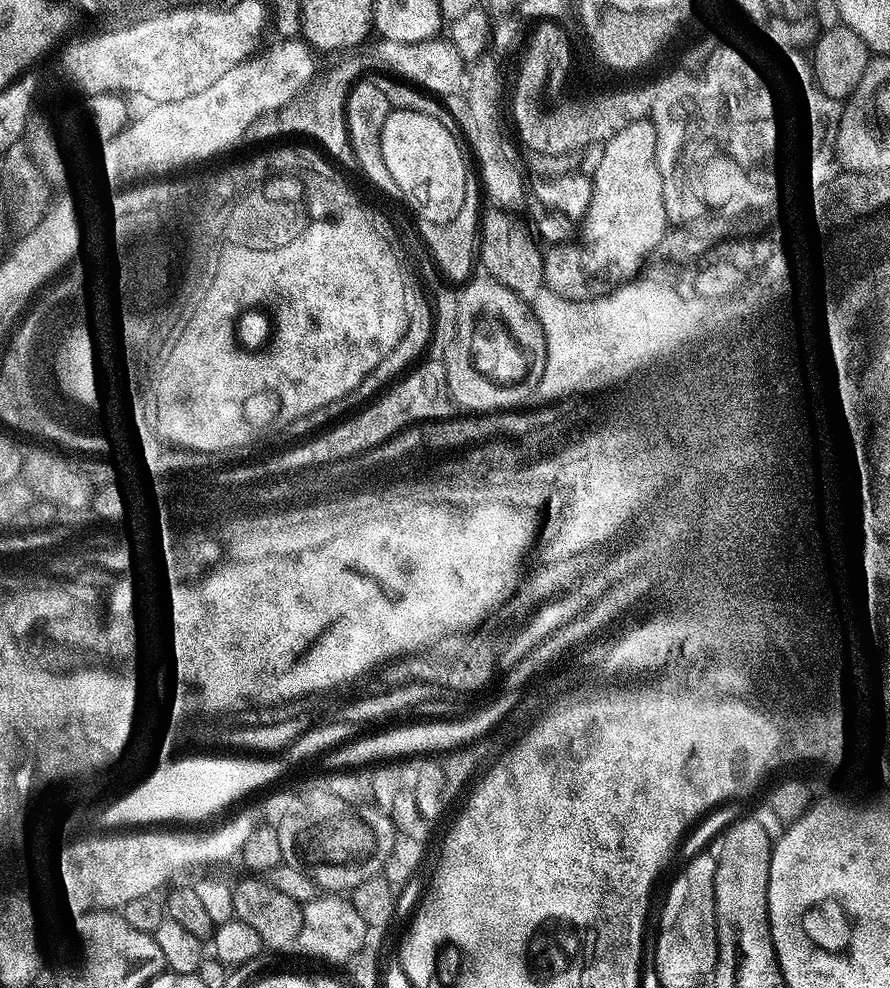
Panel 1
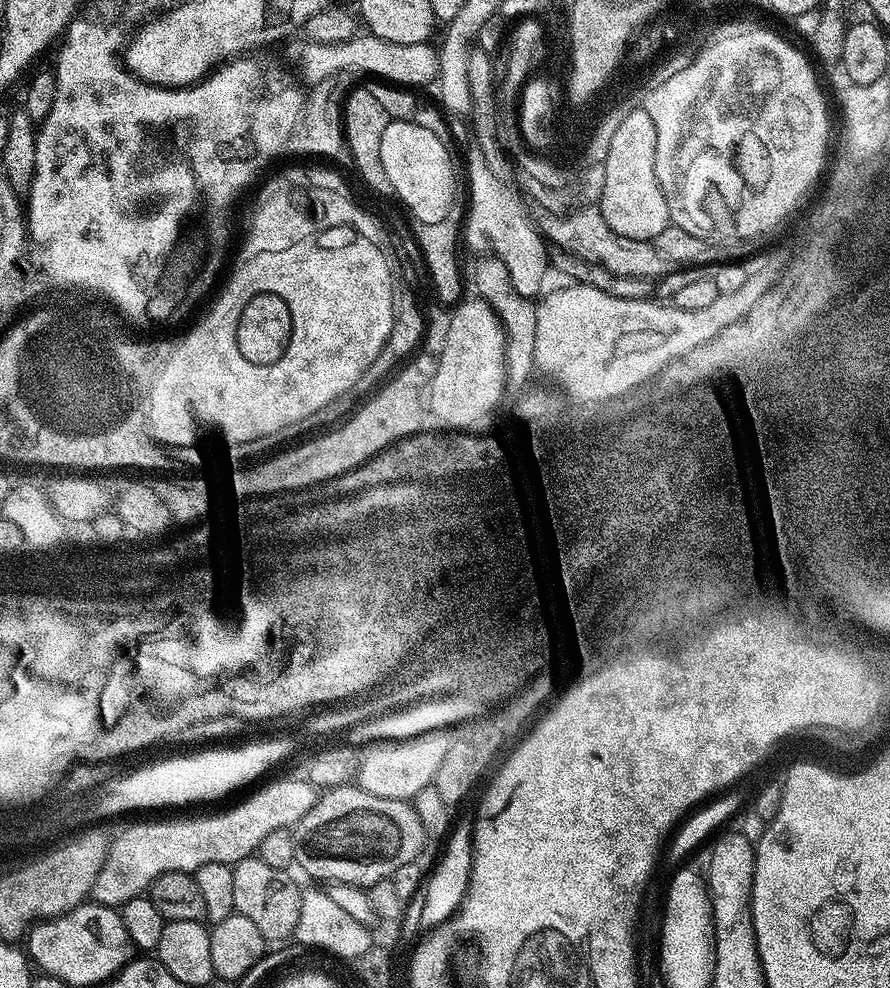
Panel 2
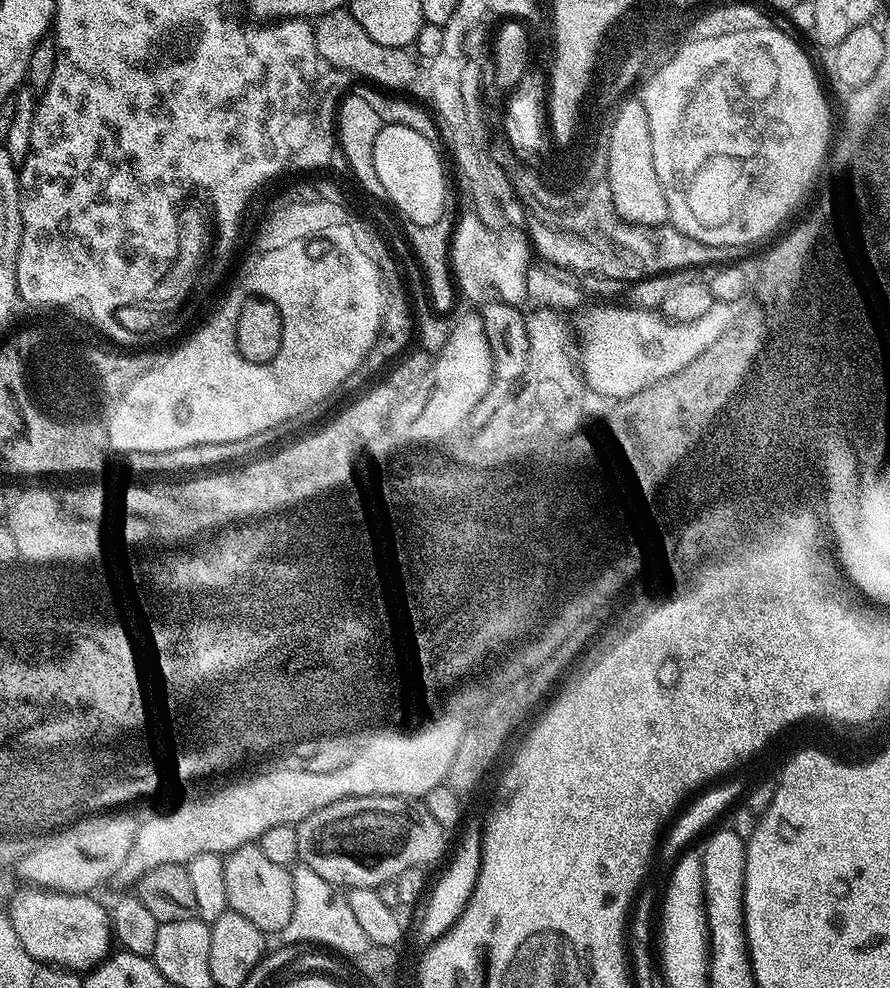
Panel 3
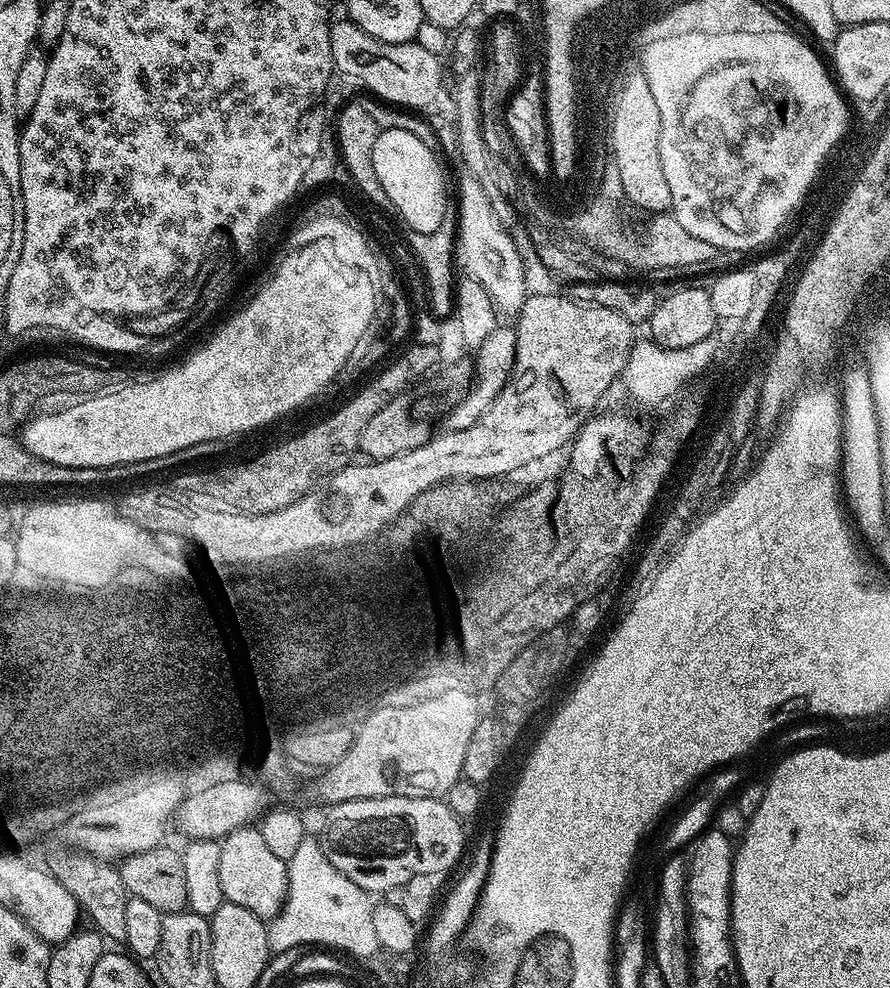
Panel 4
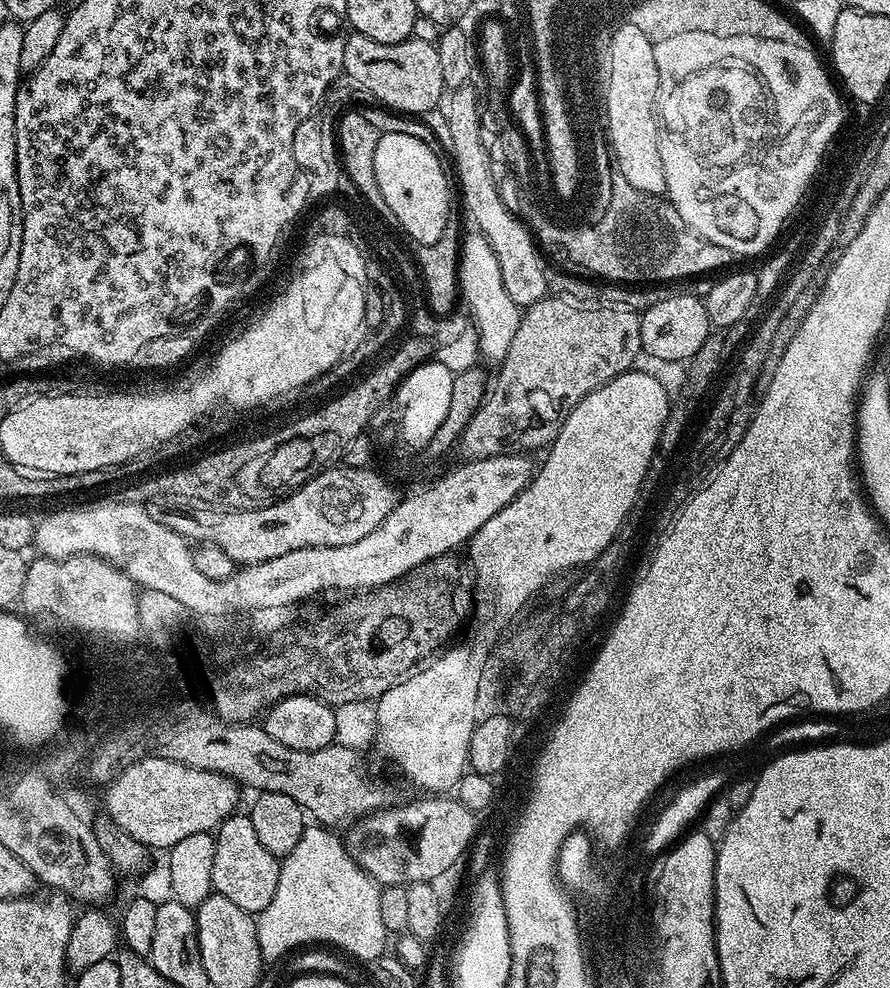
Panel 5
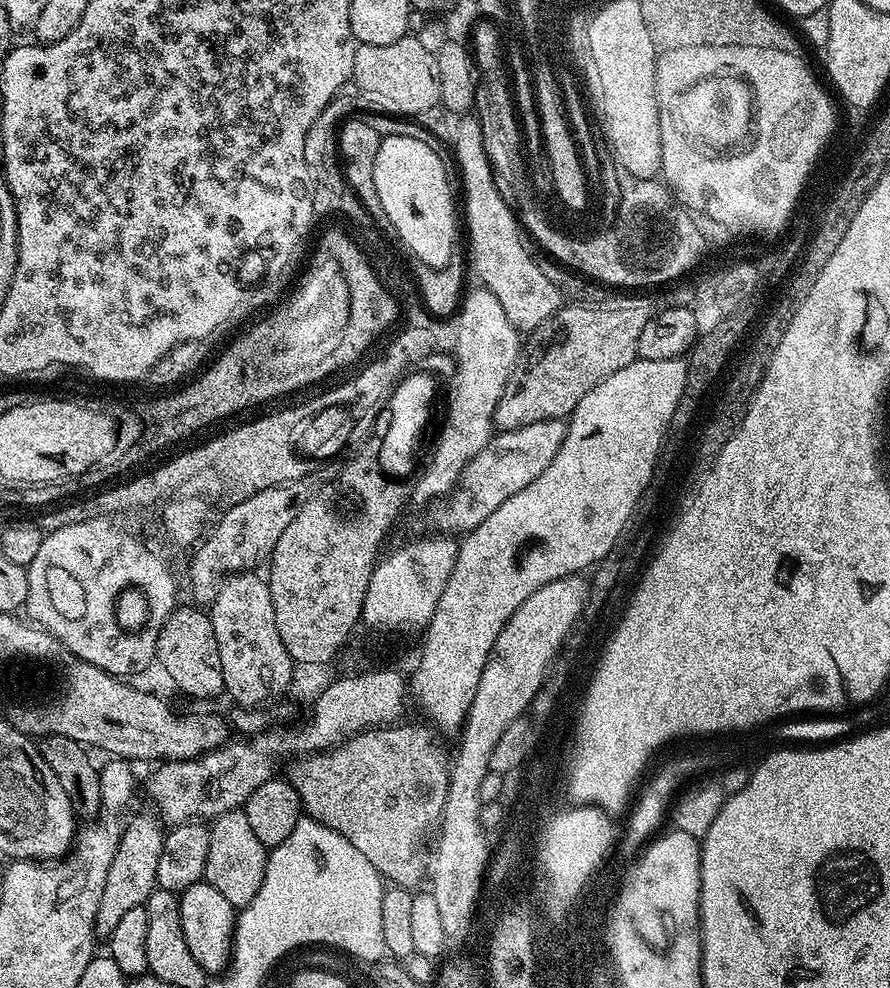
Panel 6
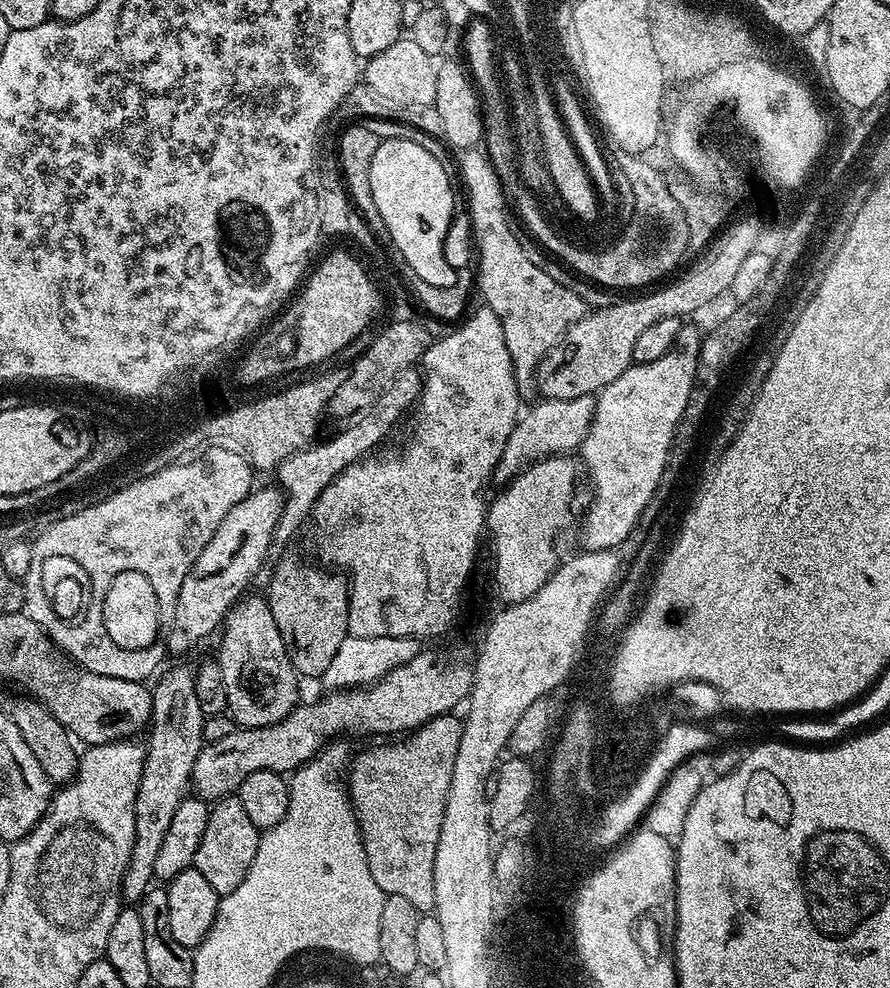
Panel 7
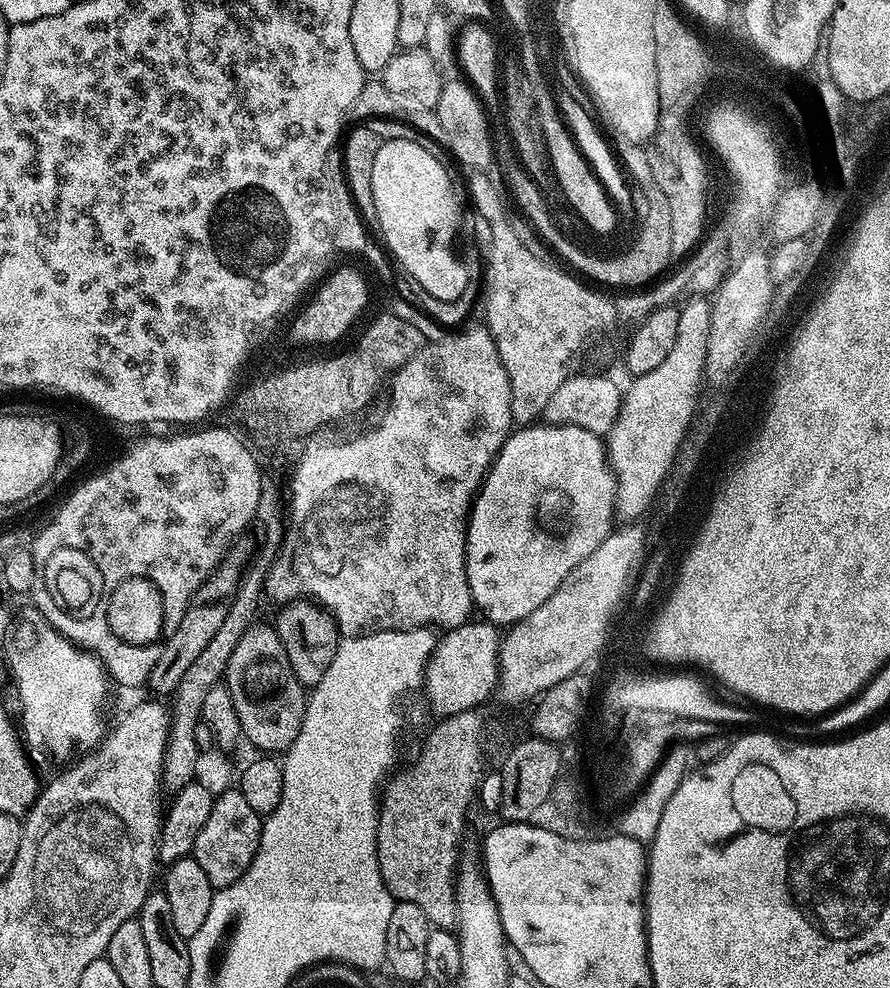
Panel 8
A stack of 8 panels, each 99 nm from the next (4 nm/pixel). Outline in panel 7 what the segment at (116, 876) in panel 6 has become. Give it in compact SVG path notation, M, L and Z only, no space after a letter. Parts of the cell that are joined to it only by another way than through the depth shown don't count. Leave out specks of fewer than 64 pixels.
M180 664L162 676L155 681L156 688L151 689L152 719L146 739L142 782L138 782L138 798L135 802L134 850L130 854L130 862L120 887L123 899L128 902L139 902L145 892L153 887L158 846L162 846L170 818L174 818L174 810L178 810L186 798L192 783L194 762L198 762L198 754L206 743L206 717L202 706L198 706L198 690L194 690L195 671Z

